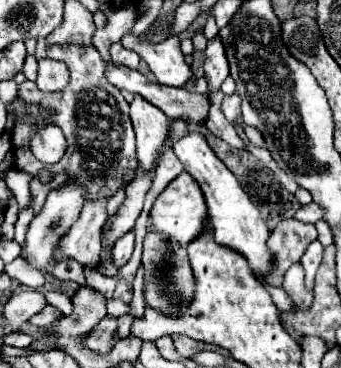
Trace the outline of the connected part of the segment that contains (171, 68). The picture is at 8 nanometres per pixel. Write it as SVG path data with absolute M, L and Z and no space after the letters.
M149 32L141 36L125 34L121 38L121 44L129 50L135 50L149 64L157 82L163 86L185 88L185 84L193 76L191 66L187 66L183 60L183 52L179 48L177 36L167 36L163 42L155 44L149 42Z

